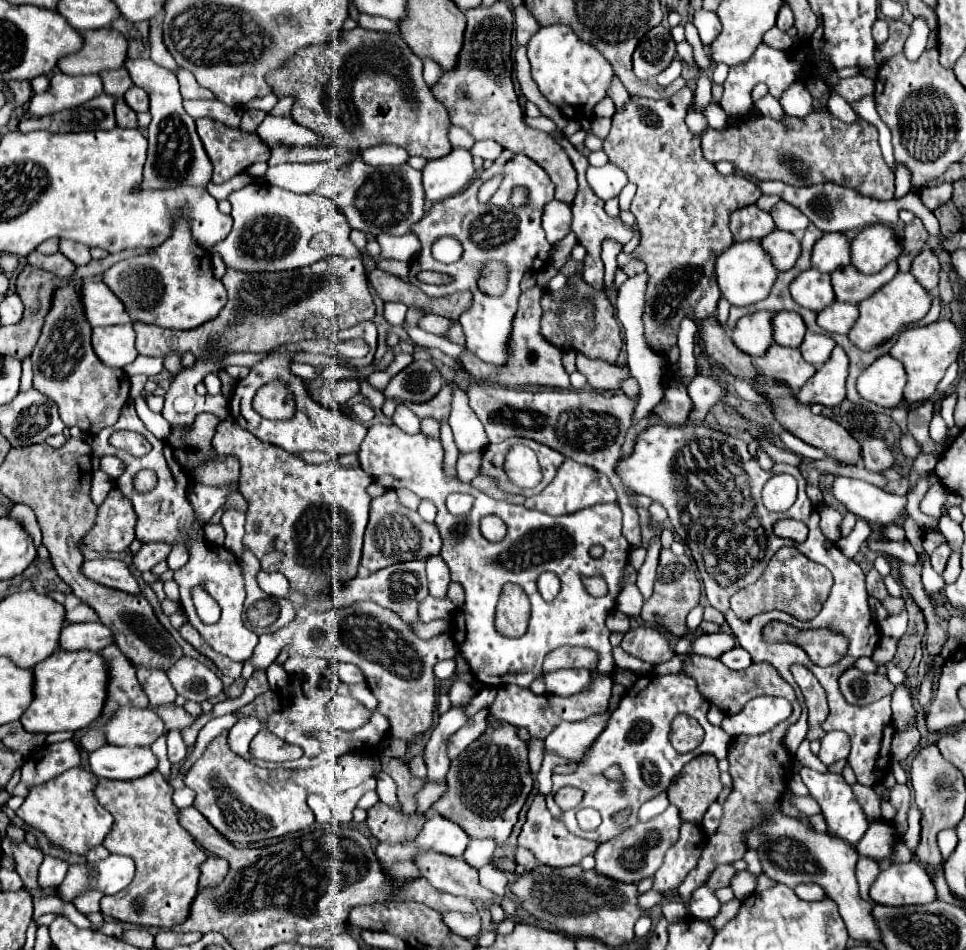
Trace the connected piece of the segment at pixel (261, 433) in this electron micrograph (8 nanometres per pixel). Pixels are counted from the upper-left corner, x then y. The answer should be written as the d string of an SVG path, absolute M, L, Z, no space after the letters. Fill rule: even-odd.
M337 332L329 338L323 338L323 340L305 340L305 342L299 342L299 344L285 344L285 346L279 346L277 350L271 350L267 354L267 358L263 358L261 362L257 362L257 366L251 366L251 372L249 376L245 376L243 380L237 382L235 386L235 392L229 400L229 412L231 416L235 418L235 422L245 428L247 432L251 432L253 436L261 438L263 442L271 442L271 444L277 444L281 448L285 448L287 452L303 452L303 450L321 450L321 452L327 452L327 454L333 454L333 456L339 456L339 454L351 454L351 452L357 452L365 434L367 434L367 426L363 426L361 422L353 420L351 416L347 414L339 414L335 410L331 410L329 406L321 404L321 402L315 402L305 386L305 380L295 376L291 372L291 364L293 364L293 354L299 354L299 352L315 352L315 354L333 354L335 352L335 344L339 340L345 340L345 334ZM273 378L283 378L287 380L289 388L293 390L293 396L297 400L297 414L291 418L291 420L267 420L267 418L261 418L253 408L251 408L251 400L255 396L255 392L271 382Z

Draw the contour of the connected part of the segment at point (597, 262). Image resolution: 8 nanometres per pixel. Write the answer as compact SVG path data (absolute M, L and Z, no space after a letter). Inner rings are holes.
M553 136L553 138L555 138L555 142L567 152L567 156L571 158L571 162L573 162L573 166L575 166L575 170L577 170L579 190L577 190L577 196L575 196L575 200L573 200L573 204L571 204L571 212L573 212L571 230L573 230L573 234L577 236L577 242L579 242L581 246L585 246L585 250L587 250L587 256L585 256L585 260L583 260L581 274L583 274L585 282L591 284L593 288L603 288L603 260L601 260L601 244L603 244L603 240L611 238L611 240L619 240L619 242L625 244L625 242L631 240L633 230L631 230L631 226L627 226L621 218L609 216L609 214L605 212L605 208L603 208L603 206L605 206L605 200L597 198L595 192L589 188L589 184L587 184L587 180L585 180L585 170L589 168L587 158L585 158L581 152L577 152L577 150L567 142L565 136Z

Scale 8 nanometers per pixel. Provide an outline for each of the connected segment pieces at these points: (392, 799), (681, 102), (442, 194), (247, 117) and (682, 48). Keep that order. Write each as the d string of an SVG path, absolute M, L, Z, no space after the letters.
M385 772L377 774L377 794L389 806L393 806L397 810L403 810L403 806L397 802L397 786L395 786L393 778L389 774L385 774Z
M681 88L671 100L647 100L641 96L631 96L623 110L613 114L613 126L609 136L603 140L603 150L609 156L609 162L623 168L631 182L637 184L637 194L631 202L631 212L637 218L637 228L641 230L641 242L631 252L621 252L617 257L618 268L632 260L645 262L649 282L645 292L645 340L655 354L669 354L671 346L677 344L677 332L683 318L701 322L715 316L717 302L721 298L715 282L715 258L723 254L731 244L733 236L729 232L729 214L735 208L755 204L761 196L755 182L741 178L737 174L721 176L711 162L705 162L701 156L701 142L685 126L687 104L691 102L691 88Z
M453 148L447 156L429 160L423 168L423 188L429 202L439 202L465 188L473 180L473 156L465 148Z
M245 112L243 118L241 118L241 130L245 132L255 132L257 126L261 124L261 118L265 116L265 112Z
M683 40L683 42L677 44L677 54L679 54L679 58L681 58L683 62L687 62L687 64L693 66L693 68L697 68L697 64L693 62L693 48L691 48L691 44L689 44L687 40Z

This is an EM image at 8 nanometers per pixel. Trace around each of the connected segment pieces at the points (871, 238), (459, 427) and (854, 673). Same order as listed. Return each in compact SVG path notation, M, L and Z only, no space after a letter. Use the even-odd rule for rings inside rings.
M885 226L863 228L851 240L851 264L863 274L875 274L895 260L901 252L901 244L895 232Z
M453 386L453 402L451 402L451 414L449 414L449 426L455 436L455 444L461 454L477 452L487 446L487 436L483 432L481 422L475 418L469 398L465 390Z
M849 668L841 674L839 678L839 688L849 704L865 706L871 704L887 694L893 694L895 686L887 680L887 676L875 672L875 674L865 674L859 672L857 668Z

